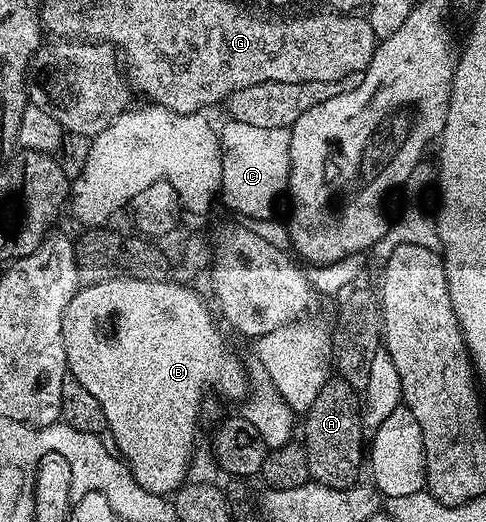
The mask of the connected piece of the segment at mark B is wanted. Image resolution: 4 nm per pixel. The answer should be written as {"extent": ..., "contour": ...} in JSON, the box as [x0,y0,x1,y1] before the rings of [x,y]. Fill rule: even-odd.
{"extent":[63,278,249,496],"contour":[[[128,278],[105,280],[101,284],[80,288],[73,296],[73,300],[69,300],[63,313],[63,343],[65,344],[65,356],[67,357],[67,369],[70,377],[75,378],[77,384],[81,384],[81,388],[87,389],[95,397],[97,404],[101,404],[101,412],[105,412],[105,420],[107,421],[106,433],[111,434],[112,440],[115,441],[116,447],[114,446],[114,449],[127,469],[131,471],[134,485],[164,496],[174,495],[175,491],[188,481],[187,465],[191,462],[191,449],[195,446],[195,421],[199,418],[199,405],[203,402],[203,389],[220,390],[225,397],[240,398],[240,400],[246,399],[249,394],[249,379],[244,363],[239,363],[231,355],[231,350],[227,347],[222,332],[219,331],[220,323],[217,321],[212,307],[210,305],[207,307],[203,303],[202,296],[194,288],[194,285],[172,280],[165,282],[129,280]]]}

